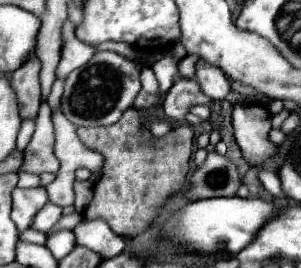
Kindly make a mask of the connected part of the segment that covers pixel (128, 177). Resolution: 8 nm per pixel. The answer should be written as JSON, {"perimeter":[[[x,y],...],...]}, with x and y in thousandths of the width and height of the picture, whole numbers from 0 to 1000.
{"perimeter":[[[425,403],[399,455],[326,478],[259,478],[259,515],[279,545],[346,582],[346,649],[312,694],[312,746],[279,791],[286,821],[346,813],[399,881],[458,881],[512,821],[525,776],[618,687],[631,642],[638,515],[625,463],[578,478],[545,515],[512,515],[498,493],[445,463],[445,403]]]}

